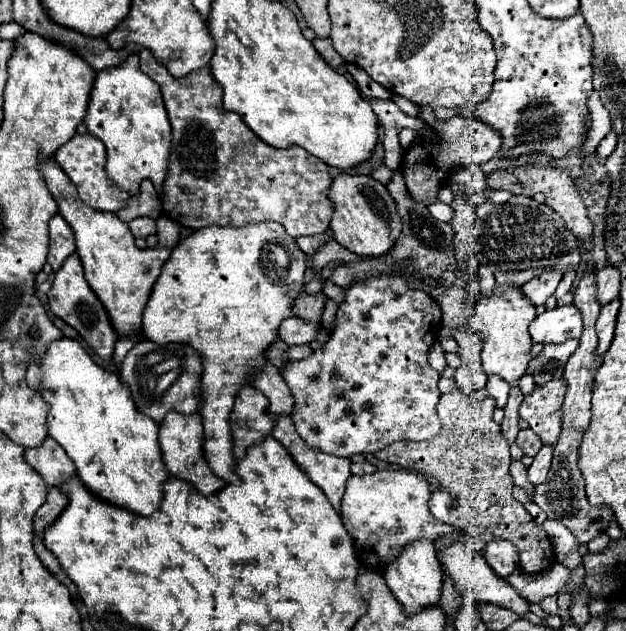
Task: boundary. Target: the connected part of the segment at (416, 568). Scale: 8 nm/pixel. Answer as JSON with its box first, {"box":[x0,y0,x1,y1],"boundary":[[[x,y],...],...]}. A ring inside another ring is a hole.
{"box":[384,541,442,615],"boundary":[[[414,541],[414,545],[408,545],[398,555],[398,559],[386,567],[384,579],[394,599],[404,607],[406,615],[414,615],[420,613],[422,609],[438,605],[442,593],[442,567],[436,557],[432,541]]]}

